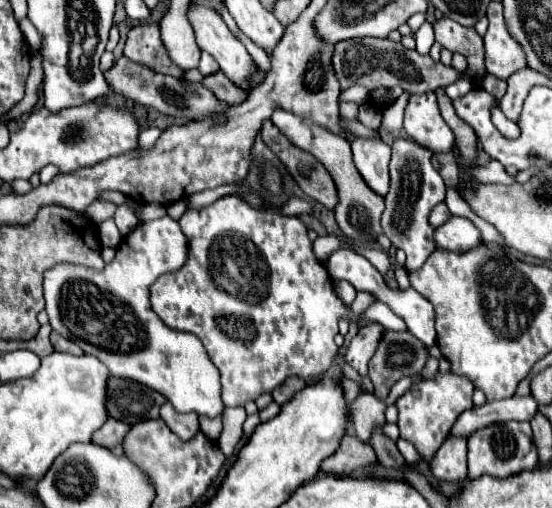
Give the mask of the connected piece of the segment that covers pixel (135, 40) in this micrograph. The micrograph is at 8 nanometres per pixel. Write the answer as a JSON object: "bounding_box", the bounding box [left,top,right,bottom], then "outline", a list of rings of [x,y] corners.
{"bounding_box":[125,23,183,75],"outline":[[[143,23],[129,31],[125,43],[125,57],[135,63],[147,65],[149,69],[159,71],[163,75],[183,75],[183,71],[177,65],[173,65],[173,61],[167,57],[167,51],[159,39],[157,23]]]}

